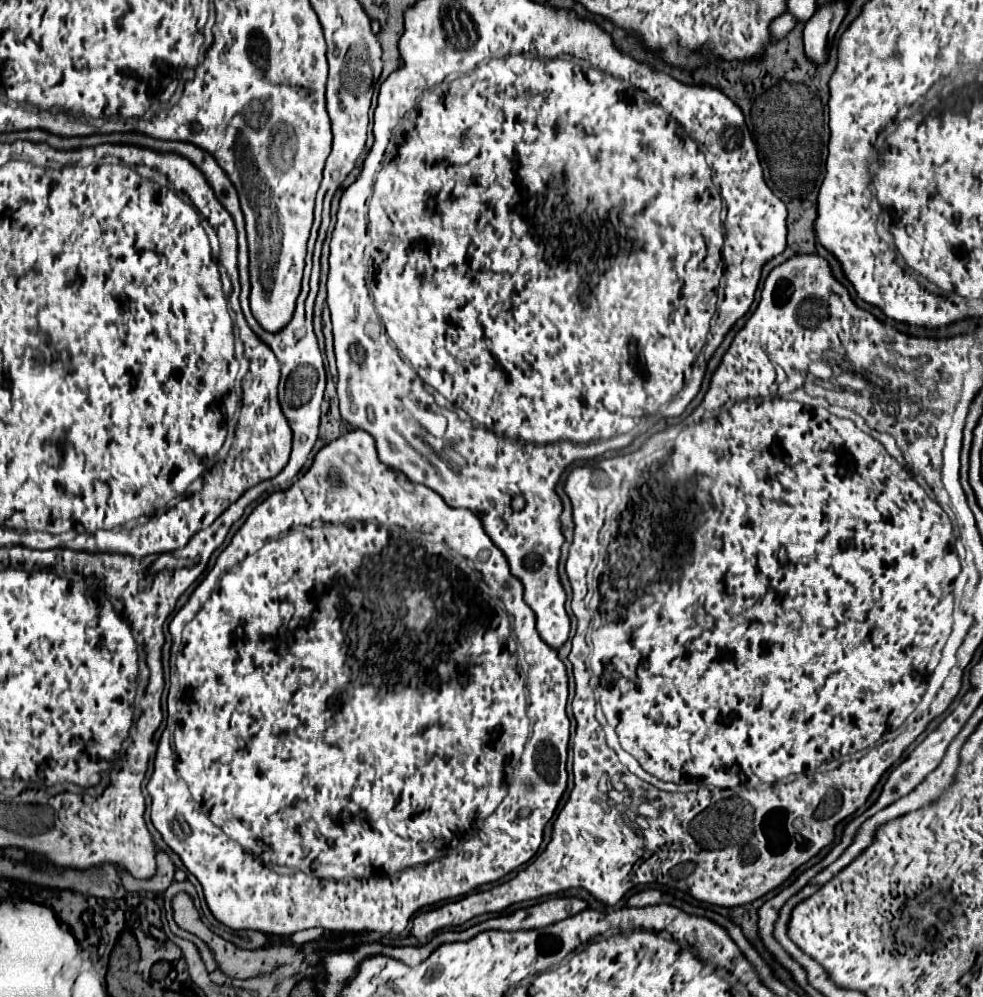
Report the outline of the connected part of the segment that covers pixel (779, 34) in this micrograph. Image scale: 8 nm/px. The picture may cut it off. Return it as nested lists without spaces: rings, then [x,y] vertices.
[[[787,13],[787,15],[779,17],[779,19],[775,19],[775,23],[771,23],[773,39],[775,39],[775,41],[783,39],[783,35],[787,35],[787,31],[791,31],[791,27],[793,27],[795,23],[797,23],[797,19],[795,19],[791,13]]]

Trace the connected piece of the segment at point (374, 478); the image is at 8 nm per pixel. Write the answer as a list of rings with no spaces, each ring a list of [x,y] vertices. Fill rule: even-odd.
[[[361,429],[347,431],[341,437],[333,439],[331,443],[327,443],[325,447],[321,447],[321,451],[317,453],[311,469],[303,477],[299,477],[299,481],[295,481],[295,485],[291,485],[285,491],[271,493],[263,503],[259,503],[255,507],[255,511],[247,517],[245,525],[235,533],[235,537],[229,543],[229,547],[219,555],[213,571],[193,591],[189,603],[174,616],[169,625],[170,632],[171,629],[180,631],[180,635],[182,632],[182,648],[170,650],[171,686],[167,697],[167,726],[165,731],[163,731],[163,739],[159,743],[159,751],[157,751],[157,757],[155,757],[153,777],[151,777],[149,785],[147,785],[147,791],[149,791],[151,801],[153,801],[151,803],[151,821],[153,821],[155,829],[161,833],[163,841],[181,857],[181,861],[187,867],[187,871],[193,873],[199,879],[199,883],[203,887],[203,895],[205,895],[207,907],[211,909],[211,913],[213,913],[213,917],[217,921],[225,923],[231,929],[255,929],[255,931],[263,931],[267,935],[281,935],[281,937],[287,937],[287,935],[293,935],[295,931],[311,929],[311,927],[321,927],[325,931],[379,931],[379,933],[399,935],[407,927],[411,915],[415,911],[419,911],[421,907],[435,905],[435,903],[445,901],[445,899],[455,899],[455,897],[467,895],[469,891],[475,891],[481,885],[495,883],[501,877],[505,877],[507,873],[511,873],[513,869],[517,869],[523,863],[527,863],[537,853],[537,849],[539,849],[539,845],[543,841],[543,829],[545,829],[547,821],[553,817],[553,813],[557,809],[557,803],[559,803],[559,799],[561,799],[561,795],[563,795],[563,791],[567,787],[565,763],[567,763],[567,743],[569,743],[569,717],[565,713],[565,705],[567,705],[567,673],[565,673],[565,665],[557,657],[557,651],[551,649],[539,637],[539,633],[535,629],[535,615],[527,607],[527,603],[523,601],[523,585],[509,573],[509,563],[507,563],[505,555],[493,545],[493,541],[489,539],[489,535],[483,529],[481,519],[475,513],[471,513],[469,509],[453,509],[453,507],[449,507],[429,487],[415,485],[403,473],[387,467],[385,463],[381,463],[379,457],[377,457],[377,451],[375,451],[375,441],[373,441],[373,437],[367,431],[361,431]],[[493,599],[497,599],[505,607],[507,615],[511,615],[511,623],[509,623],[509,617],[505,615],[503,607],[499,607]],[[511,629],[513,629],[517,641],[523,645],[525,661],[529,663],[529,679],[527,679],[529,701],[527,703],[525,703],[525,673],[521,669],[521,663],[519,663],[519,657],[517,657],[517,649],[513,647],[513,655],[511,655],[511,649],[509,649],[509,645],[511,645]],[[525,741],[531,745],[531,749],[535,747],[535,751],[531,751],[531,753],[537,753],[537,755],[521,755],[523,747],[529,747],[529,745],[525,745]],[[517,761],[519,761],[519,765],[513,769],[513,775],[511,775],[509,783],[505,783],[505,769],[511,767]],[[511,789],[519,791],[519,795],[511,795],[509,793]]]

